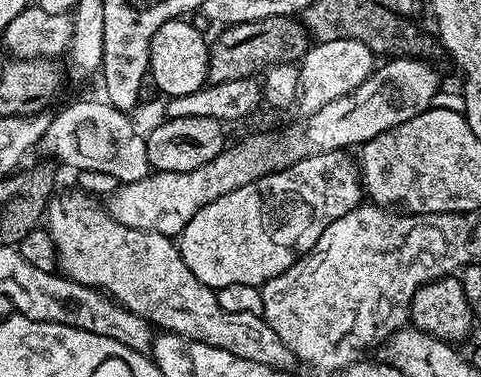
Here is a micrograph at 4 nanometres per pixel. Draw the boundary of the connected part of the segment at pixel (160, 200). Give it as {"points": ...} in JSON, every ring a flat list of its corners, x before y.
{"points":[[386,59,384,67,375,68,359,87,352,89,344,97,338,97,336,101,328,101,328,105,324,105,319,111,309,112,303,123,298,123,295,127,286,127,279,135,254,135,244,143,236,144,235,147,227,146,214,160,191,172,154,171,135,183,121,184,118,190,109,196,109,213,122,225,177,237,184,229,184,225,188,225,188,221,192,221,192,217,196,217,196,213,200,213,200,209,208,205,208,201,216,201,216,197,224,197,224,193,232,193,232,189,240,189,260,177,272,174,273,171,283,171,285,167,313,155,351,149,350,147,354,146,357,148,363,143,372,141,372,137,386,134,396,125,404,125,408,121,425,116,426,112,435,106,437,99,434,98,438,95,438,71,434,65,425,59]]}

